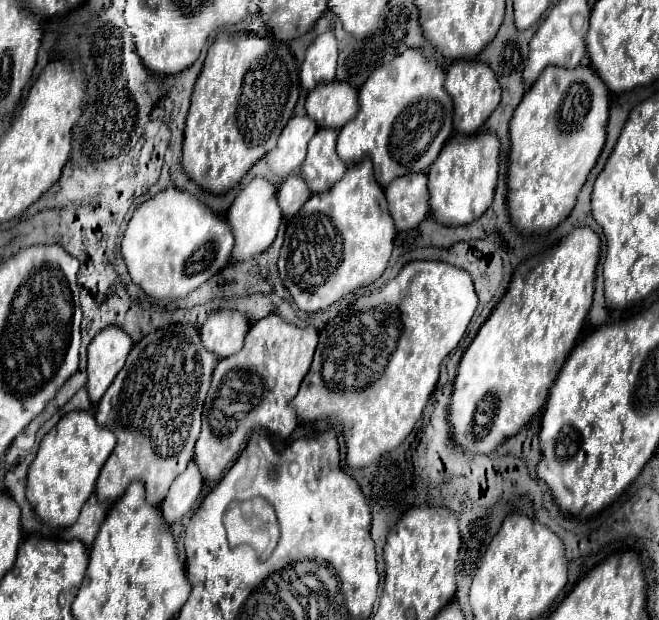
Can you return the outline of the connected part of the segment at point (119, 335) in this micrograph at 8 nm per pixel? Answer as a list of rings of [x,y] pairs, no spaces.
[[[107,327],[99,331],[89,343],[87,363],[87,391],[93,407],[113,383],[115,375],[125,365],[125,359],[133,347],[131,337],[121,327]]]

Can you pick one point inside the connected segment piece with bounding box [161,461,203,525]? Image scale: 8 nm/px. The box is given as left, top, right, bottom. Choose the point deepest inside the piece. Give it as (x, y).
(186, 488)

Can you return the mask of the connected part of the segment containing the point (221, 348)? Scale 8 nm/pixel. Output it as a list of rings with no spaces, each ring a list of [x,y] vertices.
[[[215,311],[201,327],[201,341],[207,351],[217,355],[217,359],[225,359],[241,351],[247,331],[249,319],[239,311]]]

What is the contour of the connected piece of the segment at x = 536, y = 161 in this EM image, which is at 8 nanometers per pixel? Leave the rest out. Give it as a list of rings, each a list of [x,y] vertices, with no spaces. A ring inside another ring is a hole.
[[[549,65],[531,85],[517,105],[509,129],[507,211],[519,233],[547,233],[567,219],[605,145],[607,119],[609,91],[591,67],[561,69]]]

